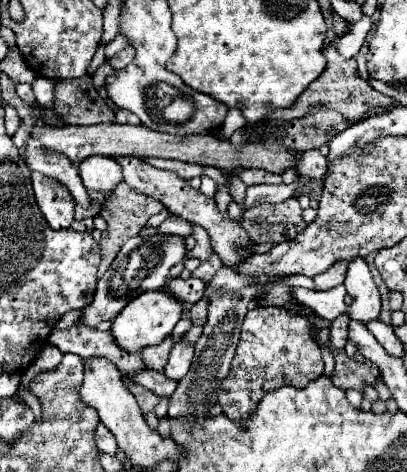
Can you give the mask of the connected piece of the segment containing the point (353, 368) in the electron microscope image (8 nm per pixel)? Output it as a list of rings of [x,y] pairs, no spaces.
[[[334,352],[334,358],[336,358],[336,378],[332,378],[332,382],[342,390],[348,388],[362,390],[364,384],[374,384],[376,378],[380,376],[380,370],[370,360],[356,362],[350,360],[344,352]]]

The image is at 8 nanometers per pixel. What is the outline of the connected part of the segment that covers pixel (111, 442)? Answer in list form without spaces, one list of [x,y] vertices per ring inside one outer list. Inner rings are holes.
[[[98,422],[98,426],[96,426],[96,446],[98,446],[98,450],[108,452],[108,454],[114,454],[116,448],[118,448],[114,436],[106,432],[106,428],[104,428],[102,422]]]

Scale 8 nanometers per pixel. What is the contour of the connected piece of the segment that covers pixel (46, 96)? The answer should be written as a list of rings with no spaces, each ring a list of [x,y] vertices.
[[[38,76],[36,82],[32,84],[32,88],[34,88],[34,94],[36,94],[36,102],[40,106],[48,106],[48,104],[52,104],[56,100],[54,98],[54,84],[52,84],[52,80],[44,80],[42,76]]]

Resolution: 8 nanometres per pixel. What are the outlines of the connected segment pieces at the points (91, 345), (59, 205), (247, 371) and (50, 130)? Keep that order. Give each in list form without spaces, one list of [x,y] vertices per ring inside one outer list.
[[[72,324],[66,330],[54,330],[48,338],[54,346],[58,346],[64,354],[76,354],[80,358],[106,358],[110,360],[122,374],[132,374],[136,370],[144,368],[144,362],[140,362],[140,354],[128,356],[126,352],[120,352],[116,348],[116,342],[112,340],[110,332],[100,332],[96,328],[88,328],[86,324]]]
[[[32,172],[32,186],[36,202],[46,218],[46,222],[52,226],[52,230],[64,230],[70,228],[74,220],[74,200],[70,192],[56,180]]]
[[[275,306],[256,307],[250,314],[242,324],[236,356],[218,392],[218,402],[224,414],[232,420],[244,420],[244,416],[256,408],[256,400],[260,400],[264,392],[280,386],[304,388],[310,380],[322,376],[324,372],[320,346],[310,338],[308,320],[304,316]]]
[[[94,124],[94,126],[34,126],[32,138],[40,140],[44,152],[60,152],[66,154],[74,168],[86,156],[102,154],[102,156],[138,156],[138,158],[172,158],[182,162],[198,162],[202,166],[216,166],[222,170],[236,170],[236,168],[264,168],[268,172],[280,174],[284,168],[294,168],[296,152],[290,152],[282,146],[266,146],[266,144],[244,144],[242,148],[234,148],[228,140],[216,138],[212,134],[192,134],[192,136],[174,136],[168,132],[156,132],[146,126],[124,126],[124,124]]]

